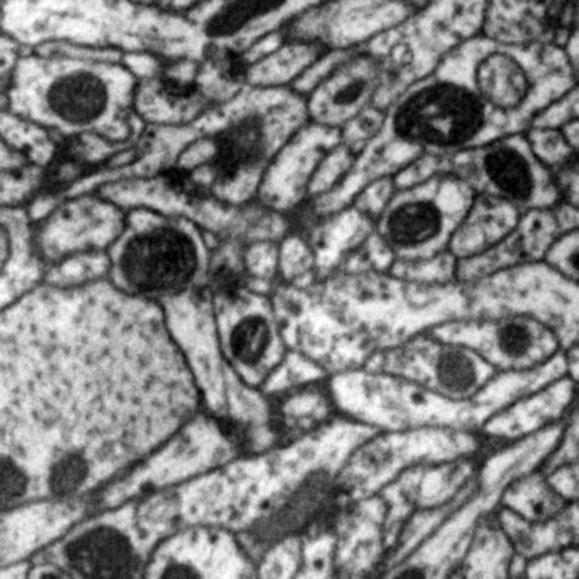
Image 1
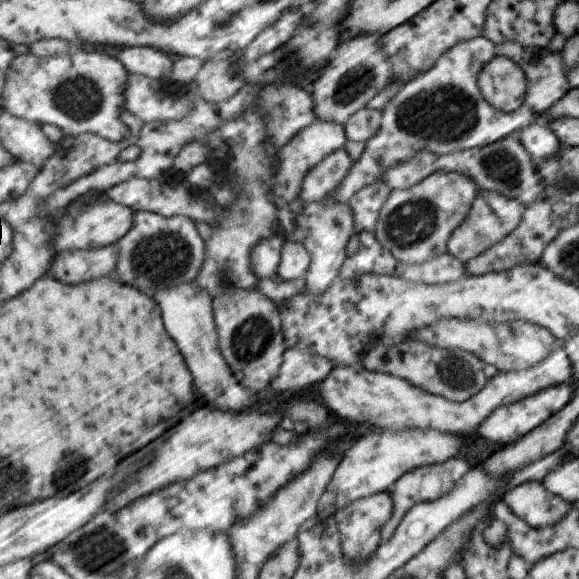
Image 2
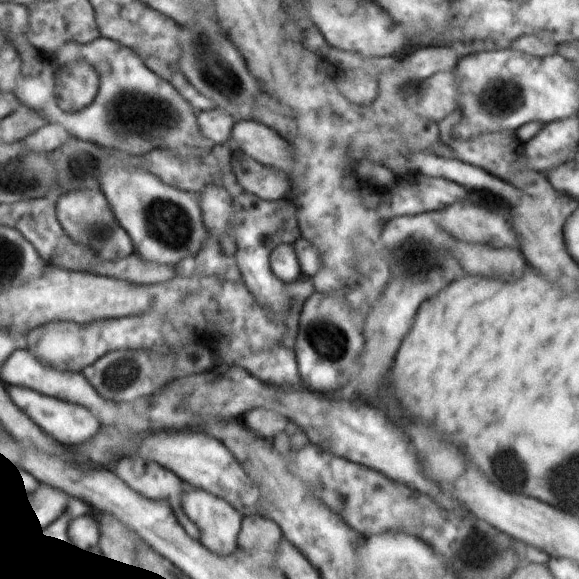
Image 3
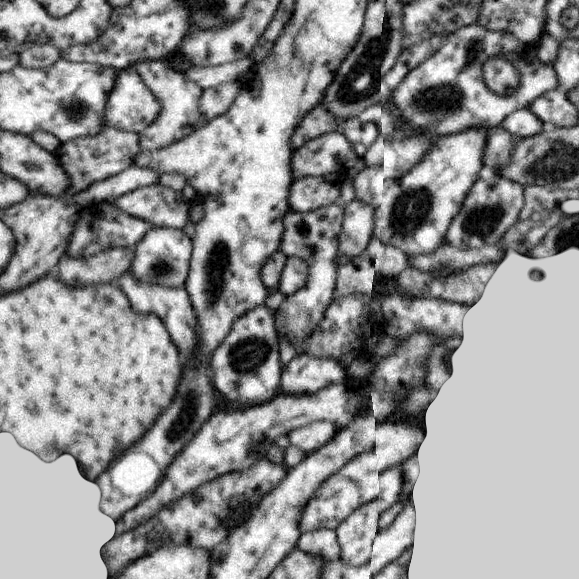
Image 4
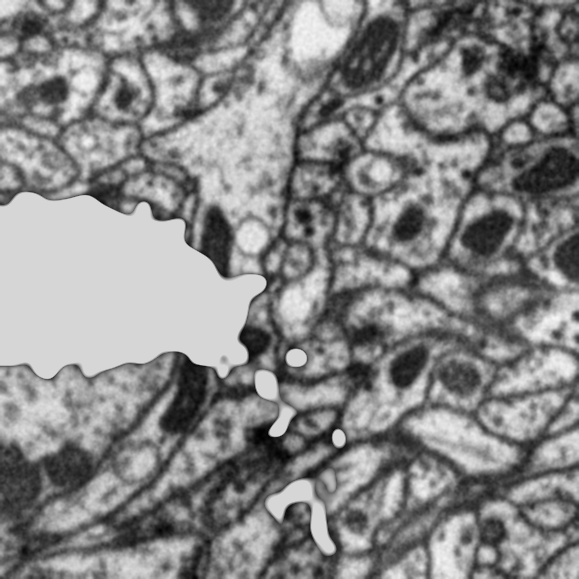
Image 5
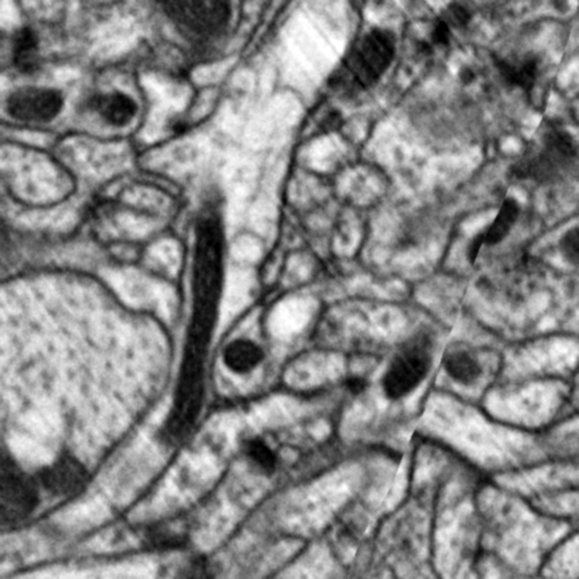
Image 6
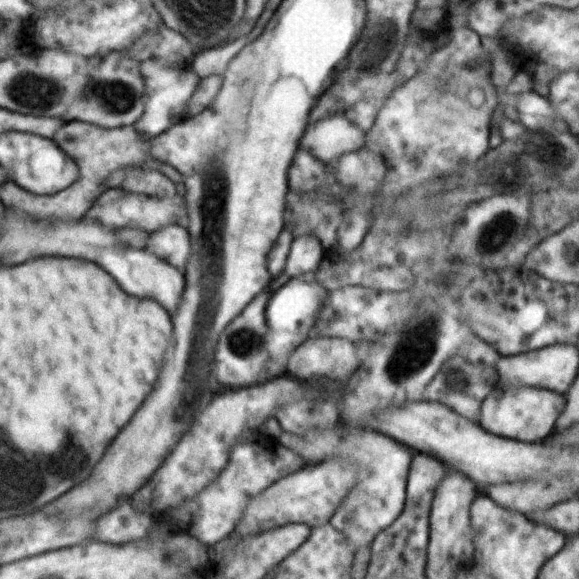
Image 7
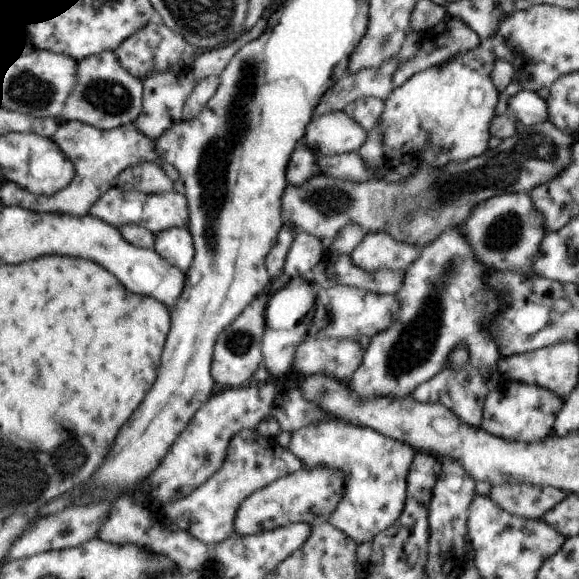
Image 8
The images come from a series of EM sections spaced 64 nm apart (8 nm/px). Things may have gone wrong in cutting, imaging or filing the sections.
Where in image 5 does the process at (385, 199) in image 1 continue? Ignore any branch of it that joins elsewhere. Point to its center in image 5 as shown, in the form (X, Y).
(352, 222)

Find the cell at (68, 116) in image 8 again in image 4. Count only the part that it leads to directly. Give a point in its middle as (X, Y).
(133, 107)

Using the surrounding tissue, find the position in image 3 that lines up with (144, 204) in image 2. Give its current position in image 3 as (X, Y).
(434, 204)

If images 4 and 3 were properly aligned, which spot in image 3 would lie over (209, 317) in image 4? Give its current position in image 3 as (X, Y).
(368, 305)

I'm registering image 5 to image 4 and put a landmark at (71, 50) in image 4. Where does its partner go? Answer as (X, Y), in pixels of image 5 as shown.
(72, 38)

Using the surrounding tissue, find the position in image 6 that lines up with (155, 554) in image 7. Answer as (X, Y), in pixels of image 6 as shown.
(150, 566)

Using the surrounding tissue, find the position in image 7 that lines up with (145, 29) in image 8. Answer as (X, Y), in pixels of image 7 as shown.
(145, 29)

